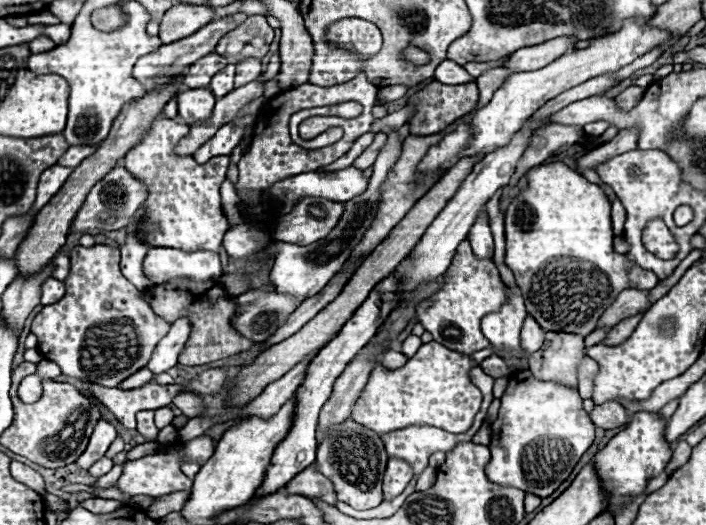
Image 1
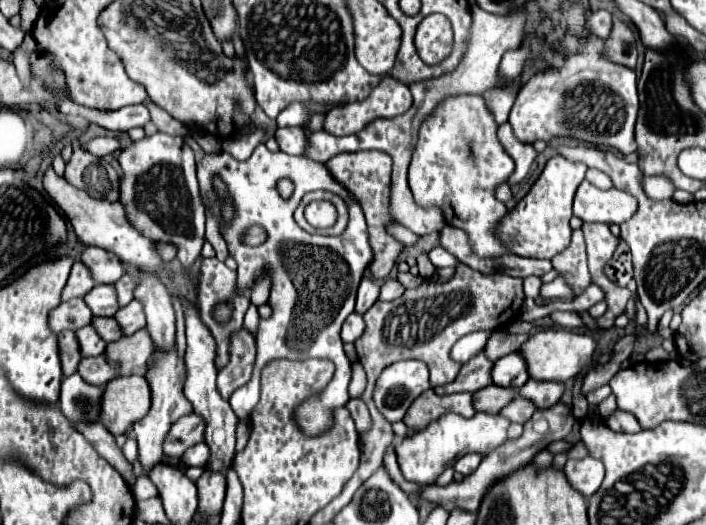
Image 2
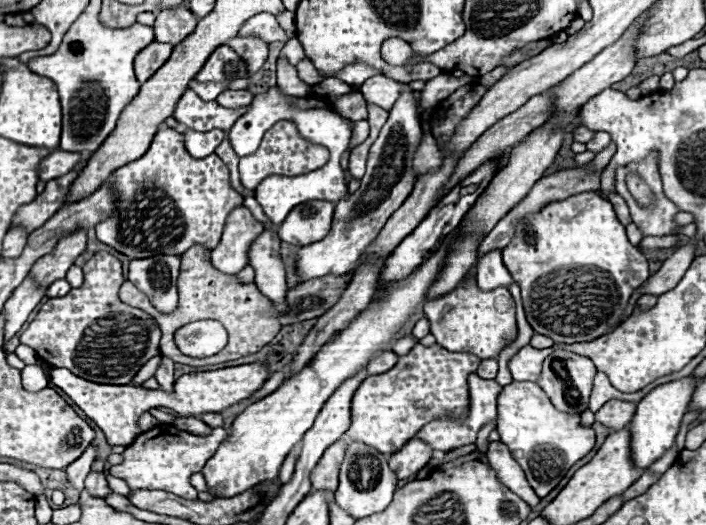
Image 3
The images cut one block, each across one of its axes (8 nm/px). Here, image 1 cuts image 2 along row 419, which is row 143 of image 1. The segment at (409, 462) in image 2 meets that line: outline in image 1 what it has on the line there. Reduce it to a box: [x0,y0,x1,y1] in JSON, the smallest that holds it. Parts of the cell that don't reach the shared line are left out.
[418,20,670,176]

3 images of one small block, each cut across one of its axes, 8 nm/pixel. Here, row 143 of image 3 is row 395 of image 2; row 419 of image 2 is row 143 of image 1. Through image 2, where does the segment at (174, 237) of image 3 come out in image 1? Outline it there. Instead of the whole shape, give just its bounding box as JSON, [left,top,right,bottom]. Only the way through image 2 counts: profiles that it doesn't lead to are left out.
[124,118,230,252]

